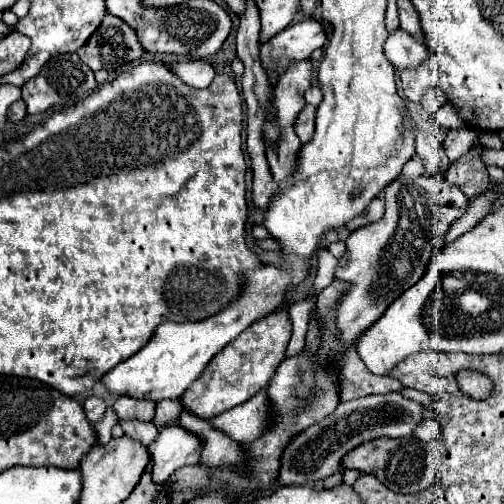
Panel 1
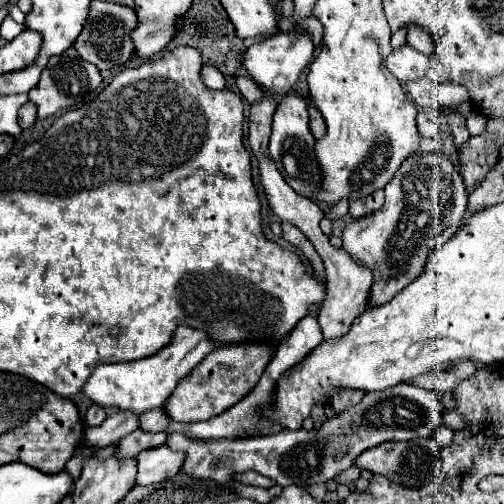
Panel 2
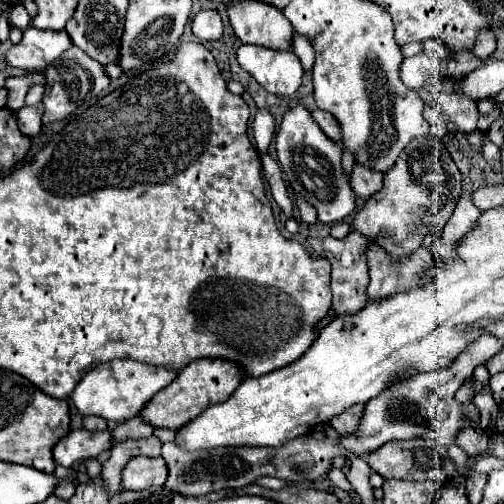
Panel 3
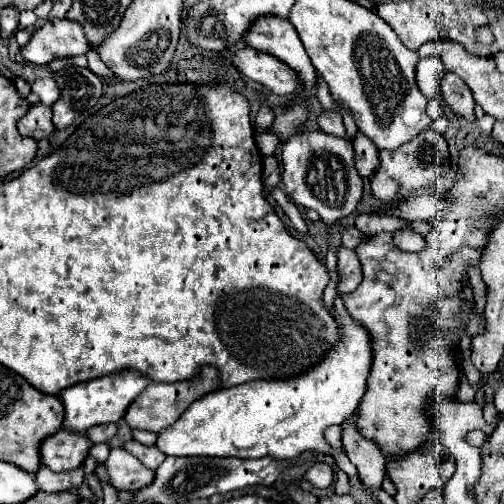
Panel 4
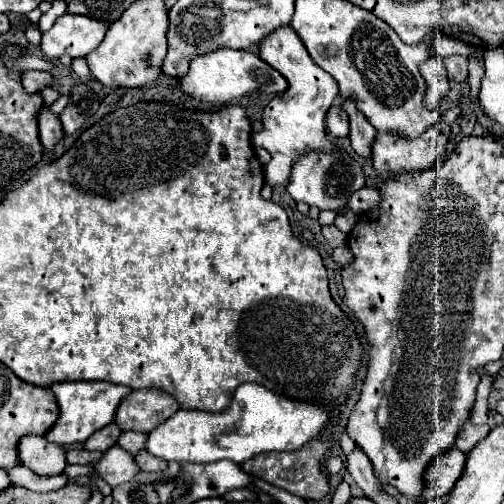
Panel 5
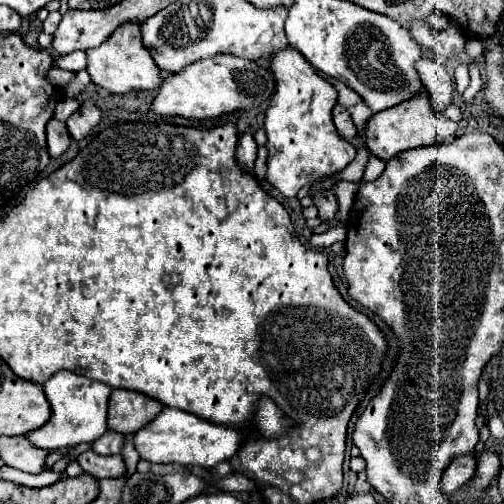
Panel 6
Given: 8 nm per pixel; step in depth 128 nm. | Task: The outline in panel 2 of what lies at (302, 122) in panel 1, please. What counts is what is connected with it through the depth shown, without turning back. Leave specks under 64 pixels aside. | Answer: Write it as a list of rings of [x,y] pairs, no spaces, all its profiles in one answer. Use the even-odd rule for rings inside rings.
[[[310,104],[310,130],[312,130],[312,134],[316,136],[316,140],[320,140],[322,136],[324,136],[324,132],[326,132],[326,128],[324,128],[324,118],[320,116],[320,110],[314,106],[314,104]]]

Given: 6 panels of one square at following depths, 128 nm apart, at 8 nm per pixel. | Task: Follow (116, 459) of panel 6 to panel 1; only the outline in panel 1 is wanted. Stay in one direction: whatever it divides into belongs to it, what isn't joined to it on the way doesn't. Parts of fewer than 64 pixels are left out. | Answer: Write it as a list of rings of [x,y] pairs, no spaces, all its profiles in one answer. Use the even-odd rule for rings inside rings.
[[[166,426],[158,438],[148,446],[152,460],[152,480],[162,484],[174,470],[200,462],[202,442],[182,426]]]

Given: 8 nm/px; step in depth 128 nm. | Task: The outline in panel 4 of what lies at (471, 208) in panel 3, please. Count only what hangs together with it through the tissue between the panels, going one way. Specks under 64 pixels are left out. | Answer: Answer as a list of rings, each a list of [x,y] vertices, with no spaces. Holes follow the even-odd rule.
[[[471,266],[468,268],[468,274],[471,276],[471,281],[469,281],[473,294],[474,294],[474,300],[476,303],[476,314],[478,316],[484,316],[484,308],[486,305],[486,286],[481,278],[481,272],[479,267],[473,267]]]

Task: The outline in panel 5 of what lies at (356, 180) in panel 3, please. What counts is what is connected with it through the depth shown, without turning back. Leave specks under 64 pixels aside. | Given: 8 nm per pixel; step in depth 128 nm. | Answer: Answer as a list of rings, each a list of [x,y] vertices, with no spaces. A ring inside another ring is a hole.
[[[346,98],[342,108],[348,112],[350,116],[350,142],[352,142],[352,150],[358,156],[368,158],[372,152],[372,142],[376,138],[376,128],[372,128],[372,124],[368,124],[368,118],[356,108],[356,102]]]

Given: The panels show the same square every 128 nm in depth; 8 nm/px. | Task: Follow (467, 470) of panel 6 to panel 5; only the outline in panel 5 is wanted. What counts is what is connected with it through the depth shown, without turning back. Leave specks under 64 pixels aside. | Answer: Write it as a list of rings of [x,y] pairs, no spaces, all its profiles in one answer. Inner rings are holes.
[[[452,448],[444,452],[444,456],[436,458],[428,472],[426,472],[426,496],[422,498],[424,502],[438,498],[438,496],[448,496],[456,484],[456,480],[462,476],[466,464],[466,454],[460,452],[458,448]]]

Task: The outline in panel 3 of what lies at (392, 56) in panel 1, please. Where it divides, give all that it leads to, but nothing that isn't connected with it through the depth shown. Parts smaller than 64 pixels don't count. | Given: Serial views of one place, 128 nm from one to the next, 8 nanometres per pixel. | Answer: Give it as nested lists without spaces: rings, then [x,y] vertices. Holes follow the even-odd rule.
[[[418,54],[412,58],[404,58],[404,62],[400,66],[400,76],[408,88],[422,90],[426,86],[426,80],[432,74],[436,74],[436,70],[438,70],[438,66],[432,60],[428,60],[428,56]]]

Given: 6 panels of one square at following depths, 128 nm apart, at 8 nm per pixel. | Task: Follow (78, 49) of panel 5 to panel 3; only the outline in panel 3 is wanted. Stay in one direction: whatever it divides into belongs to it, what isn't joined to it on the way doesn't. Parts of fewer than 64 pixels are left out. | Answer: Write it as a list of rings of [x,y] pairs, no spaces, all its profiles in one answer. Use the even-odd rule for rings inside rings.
[[[28,26],[22,40],[8,50],[6,62],[14,68],[46,70],[48,64],[58,60],[70,46],[72,38],[68,32],[52,32]]]

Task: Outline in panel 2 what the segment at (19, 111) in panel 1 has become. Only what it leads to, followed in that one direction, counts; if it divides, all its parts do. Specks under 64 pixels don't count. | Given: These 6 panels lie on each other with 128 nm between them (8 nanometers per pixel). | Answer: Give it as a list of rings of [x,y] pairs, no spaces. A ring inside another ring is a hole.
[[[26,102],[26,104],[20,108],[20,112],[18,112],[18,124],[20,124],[24,130],[28,130],[28,128],[32,128],[34,120],[36,120],[36,104]]]

